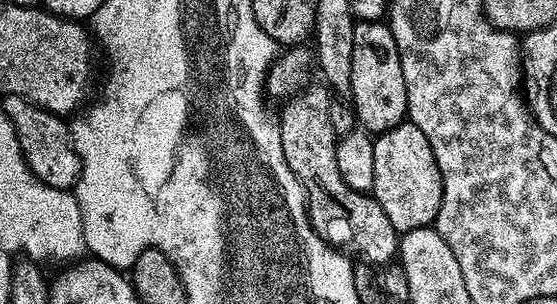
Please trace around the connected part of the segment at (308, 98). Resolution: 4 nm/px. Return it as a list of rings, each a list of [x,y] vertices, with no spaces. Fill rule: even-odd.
[[[307,84],[293,94],[280,112],[278,126],[284,157],[306,188],[310,221],[319,235],[347,254],[363,257],[366,260],[363,262],[371,266],[385,266],[399,256],[400,234],[394,230],[388,215],[384,215],[384,207],[380,207],[373,195],[356,191],[344,183],[344,175],[340,175],[340,167],[336,167],[338,143],[334,117],[330,114],[332,93],[325,84],[314,84]]]

